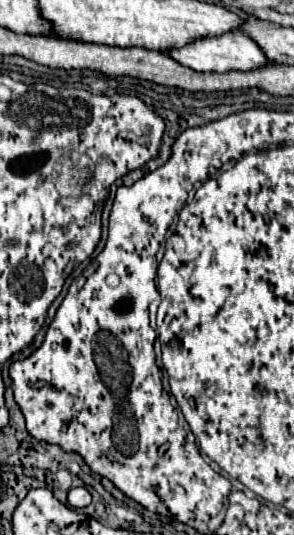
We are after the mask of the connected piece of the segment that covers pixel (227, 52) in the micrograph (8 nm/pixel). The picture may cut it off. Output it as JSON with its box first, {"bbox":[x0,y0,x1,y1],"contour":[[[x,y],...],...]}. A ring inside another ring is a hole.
{"bbox":[169,33,271,73],"contour":[[[225,33],[221,37],[209,37],[209,39],[197,39],[181,49],[169,51],[173,59],[179,63],[185,63],[185,67],[191,67],[195,71],[215,71],[215,73],[227,73],[227,71],[253,71],[261,69],[271,63],[267,55],[261,51],[261,47],[245,33]]]}

